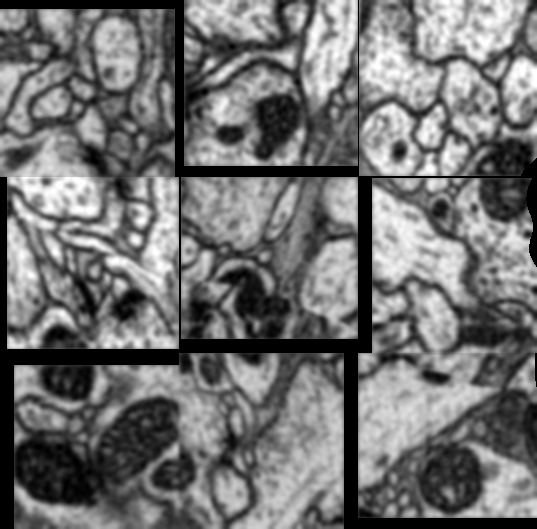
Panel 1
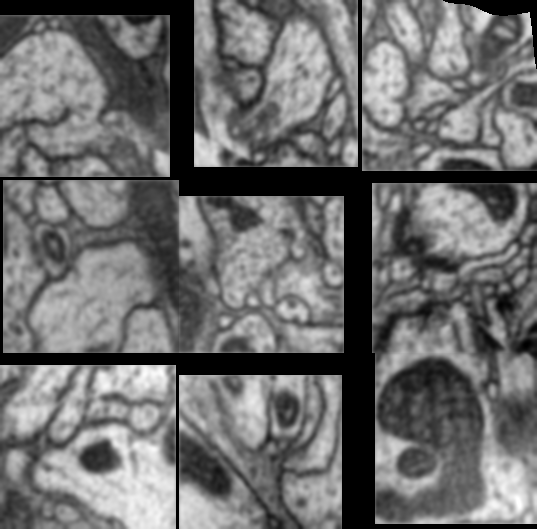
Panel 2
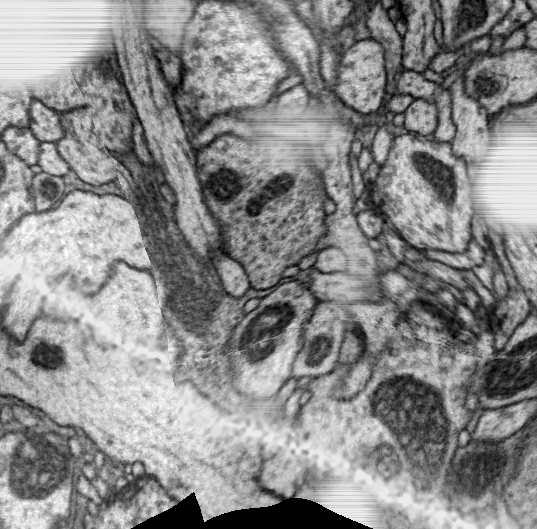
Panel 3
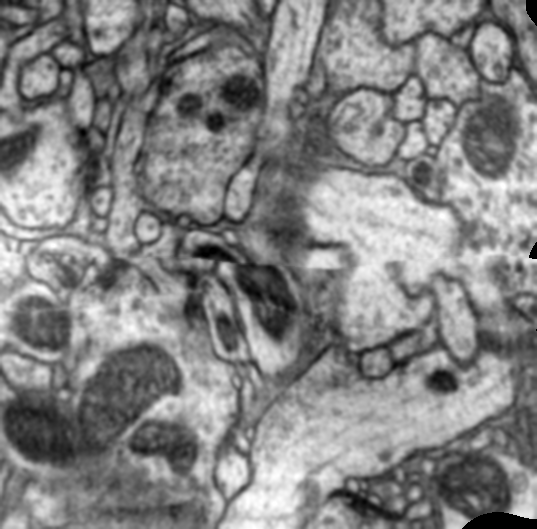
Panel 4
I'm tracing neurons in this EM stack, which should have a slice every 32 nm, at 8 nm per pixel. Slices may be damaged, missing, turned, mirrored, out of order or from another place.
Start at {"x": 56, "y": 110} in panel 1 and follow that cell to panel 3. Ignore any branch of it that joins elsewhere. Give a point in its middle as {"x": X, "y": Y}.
{"x": 421, "y": 117}

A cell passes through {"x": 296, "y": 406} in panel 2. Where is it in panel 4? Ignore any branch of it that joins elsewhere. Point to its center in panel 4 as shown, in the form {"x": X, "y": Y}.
{"x": 227, "y": 338}

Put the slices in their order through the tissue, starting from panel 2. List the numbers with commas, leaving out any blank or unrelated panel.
2, 3, 4, 1

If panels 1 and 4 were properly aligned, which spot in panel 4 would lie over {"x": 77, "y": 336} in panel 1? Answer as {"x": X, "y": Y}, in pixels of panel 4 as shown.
{"x": 58, "y": 305}

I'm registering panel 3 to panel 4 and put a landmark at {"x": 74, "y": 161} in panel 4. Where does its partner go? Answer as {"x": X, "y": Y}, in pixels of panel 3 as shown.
{"x": 389, "y": 186}

